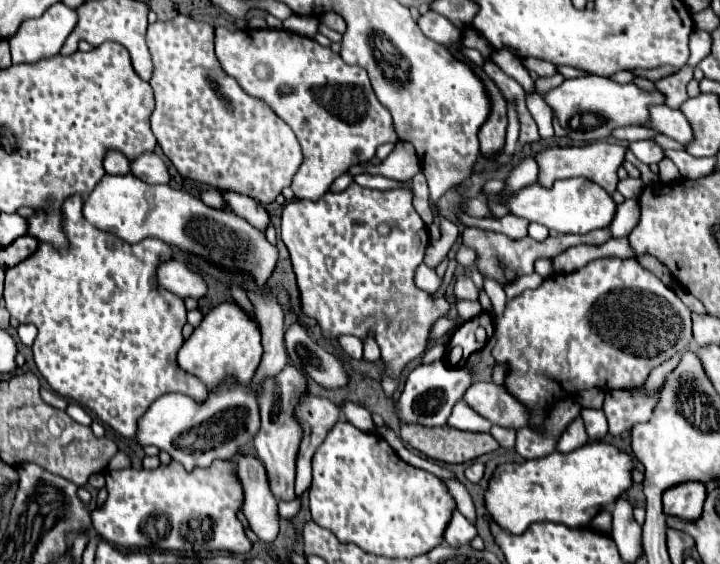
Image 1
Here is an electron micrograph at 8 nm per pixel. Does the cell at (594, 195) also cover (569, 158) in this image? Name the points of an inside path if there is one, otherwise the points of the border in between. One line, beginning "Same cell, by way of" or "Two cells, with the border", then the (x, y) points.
Two cells, with the border (537, 183), (549, 188), (557, 180), (583, 177), (600, 185), (600, 187), (603, 187), (611, 194)

